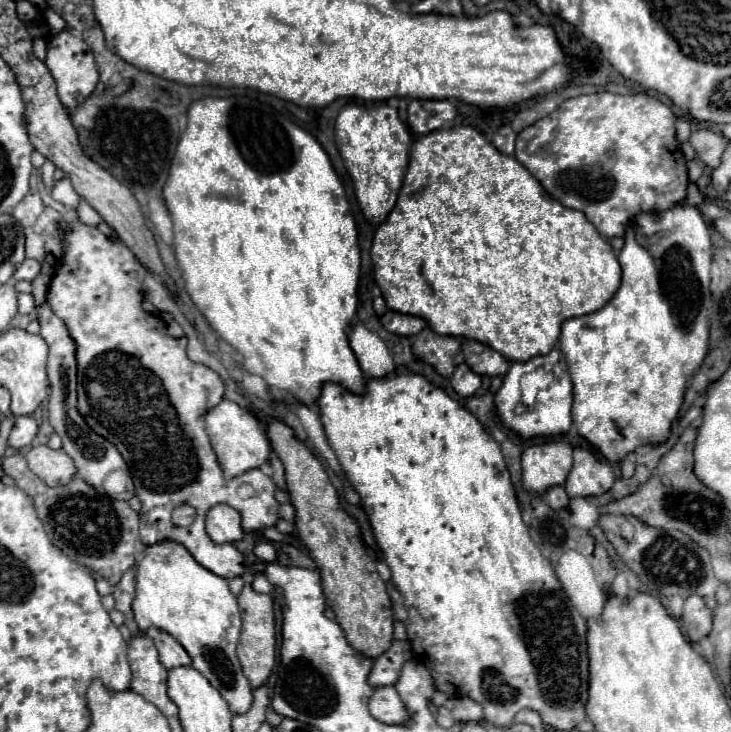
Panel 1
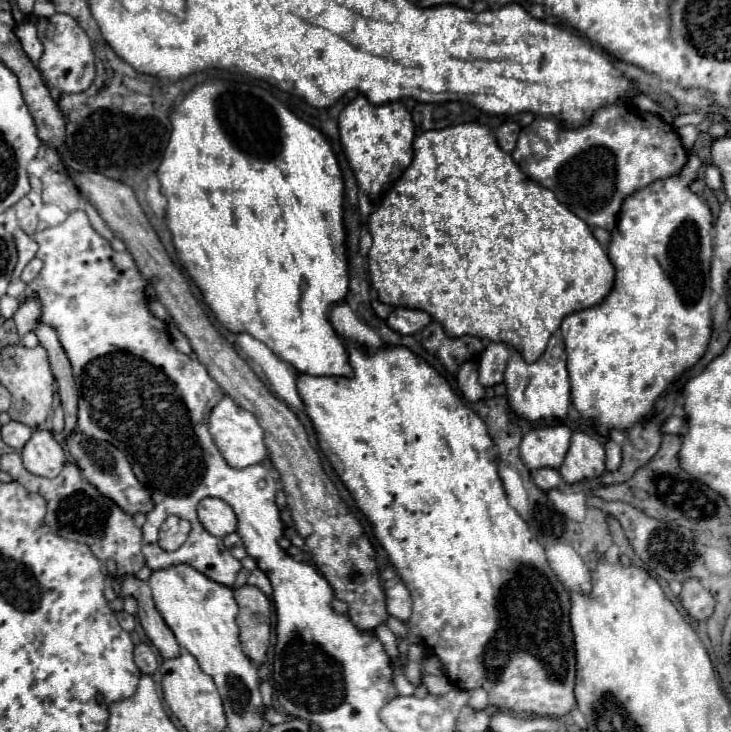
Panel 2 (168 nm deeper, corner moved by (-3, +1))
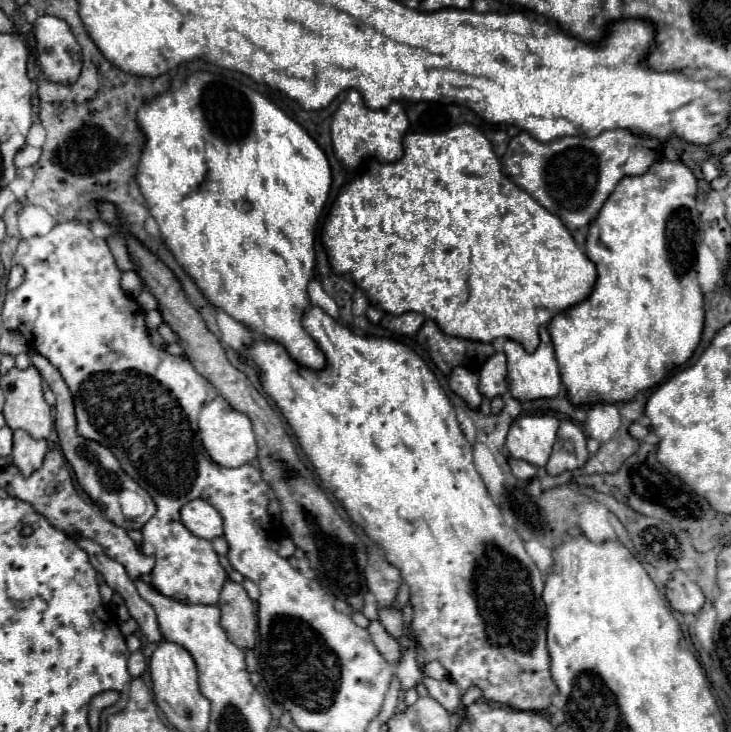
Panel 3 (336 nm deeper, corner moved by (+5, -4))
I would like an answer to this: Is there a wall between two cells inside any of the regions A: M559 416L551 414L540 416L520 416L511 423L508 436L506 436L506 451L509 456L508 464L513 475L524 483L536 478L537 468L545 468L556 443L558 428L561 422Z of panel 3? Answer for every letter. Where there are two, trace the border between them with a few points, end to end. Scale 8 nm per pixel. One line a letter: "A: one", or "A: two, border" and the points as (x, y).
A: two, border (509, 458), (526, 460), (536, 468)

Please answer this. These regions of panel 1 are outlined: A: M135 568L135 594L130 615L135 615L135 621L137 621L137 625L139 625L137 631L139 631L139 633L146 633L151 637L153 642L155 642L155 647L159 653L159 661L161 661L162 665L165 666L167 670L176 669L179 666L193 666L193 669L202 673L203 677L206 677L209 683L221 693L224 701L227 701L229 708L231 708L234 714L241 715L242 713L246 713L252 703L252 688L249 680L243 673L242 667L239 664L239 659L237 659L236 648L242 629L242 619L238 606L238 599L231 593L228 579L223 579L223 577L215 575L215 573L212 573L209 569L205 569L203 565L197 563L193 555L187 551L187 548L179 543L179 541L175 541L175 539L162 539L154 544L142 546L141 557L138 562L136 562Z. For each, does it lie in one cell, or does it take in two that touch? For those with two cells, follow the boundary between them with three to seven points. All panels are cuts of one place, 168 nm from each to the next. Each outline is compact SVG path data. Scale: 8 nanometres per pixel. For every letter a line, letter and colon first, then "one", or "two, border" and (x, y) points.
A: two, border (144, 632), (152, 627), (168, 632), (183, 647), (190, 658), (191, 665)

